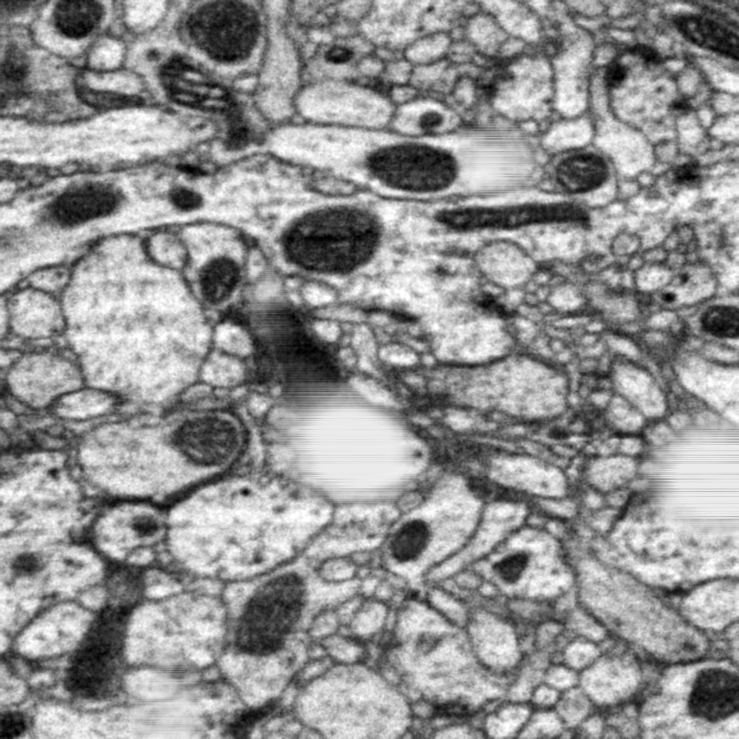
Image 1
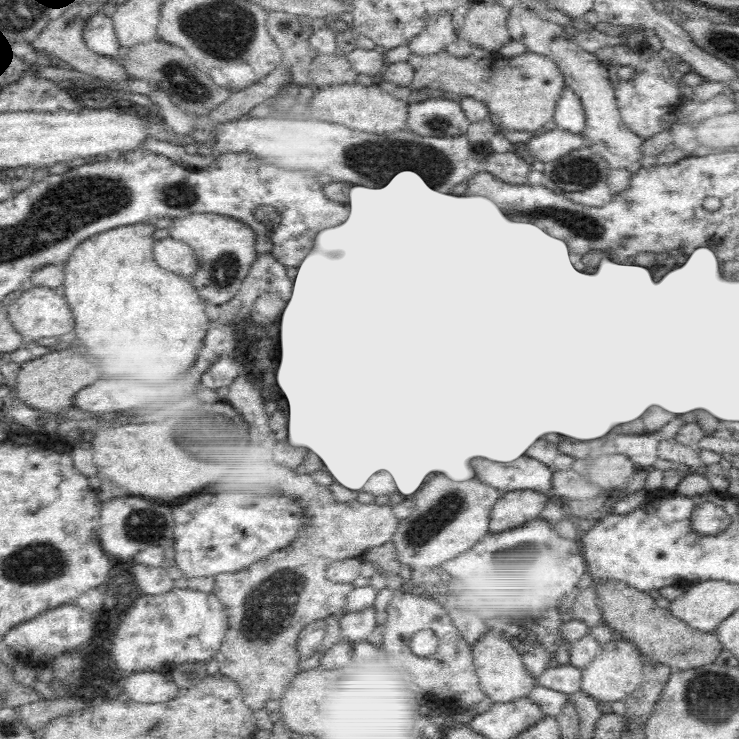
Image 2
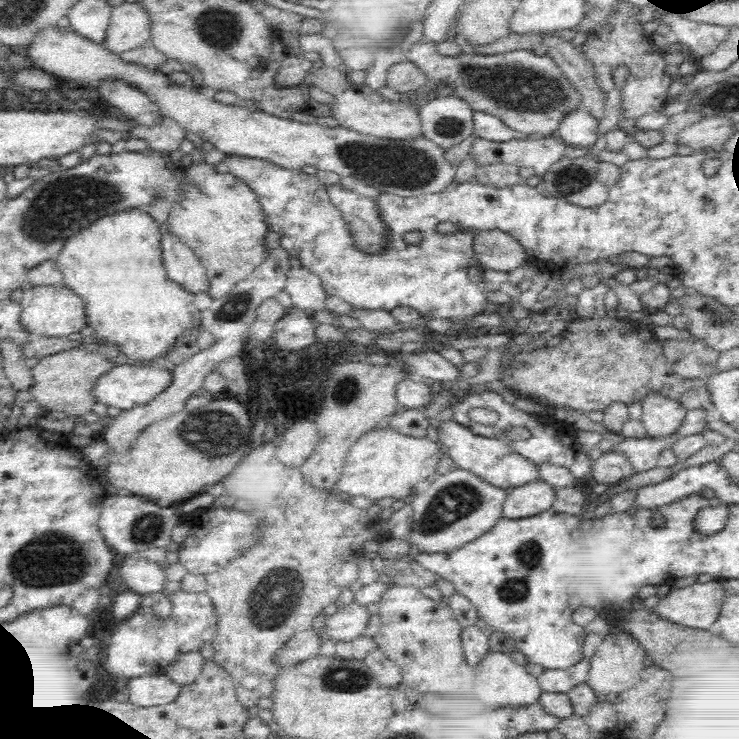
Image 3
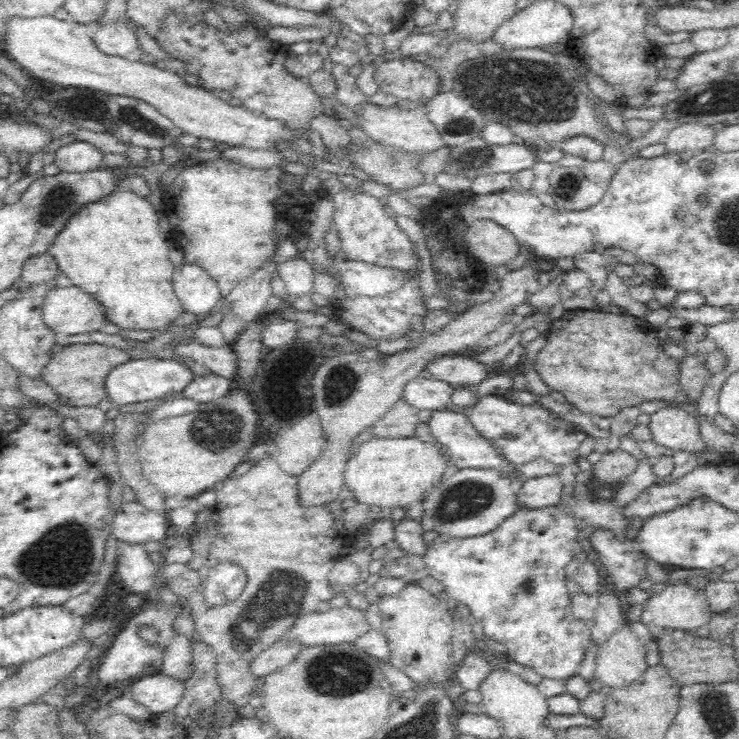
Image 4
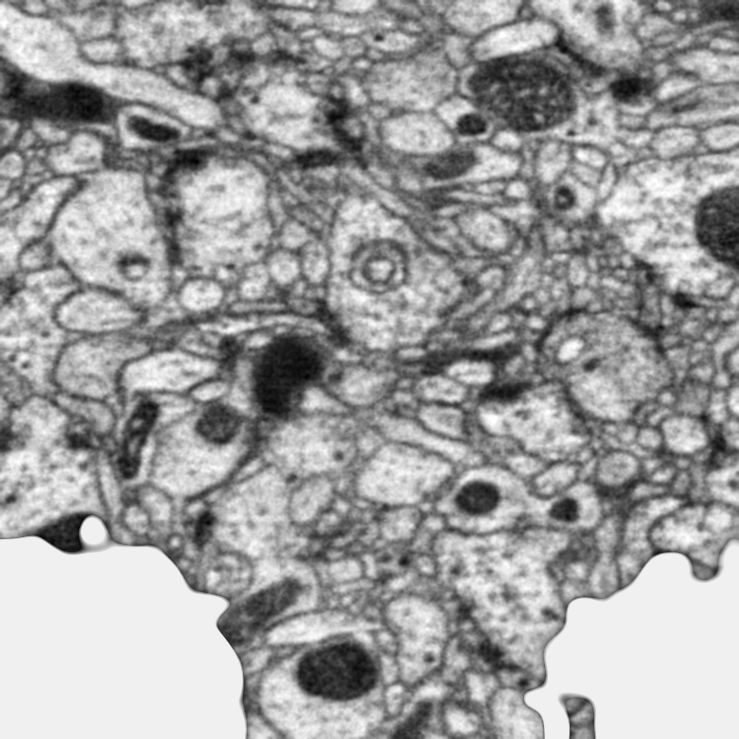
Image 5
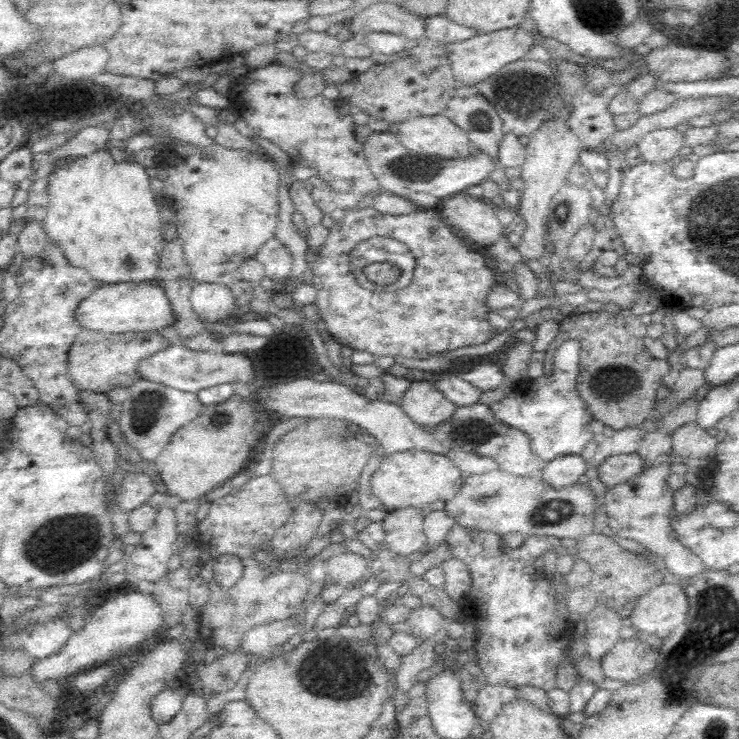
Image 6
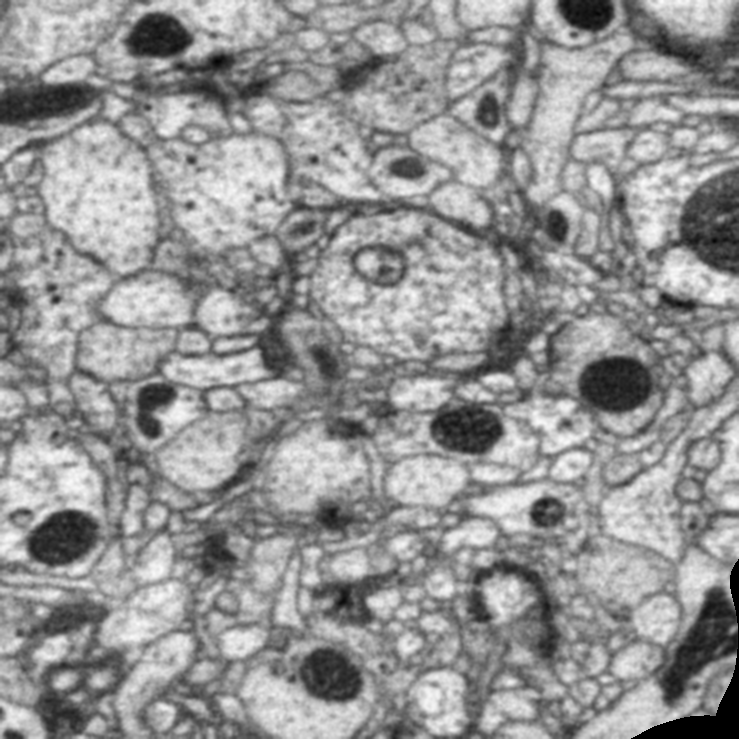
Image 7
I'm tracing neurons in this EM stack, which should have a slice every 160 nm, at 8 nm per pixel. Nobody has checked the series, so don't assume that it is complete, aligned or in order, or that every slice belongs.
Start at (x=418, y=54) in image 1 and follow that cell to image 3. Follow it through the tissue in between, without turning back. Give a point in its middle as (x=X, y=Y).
(x=439, y=16)

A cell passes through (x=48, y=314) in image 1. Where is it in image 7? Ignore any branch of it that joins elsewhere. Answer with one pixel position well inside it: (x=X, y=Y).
(x=159, y=300)

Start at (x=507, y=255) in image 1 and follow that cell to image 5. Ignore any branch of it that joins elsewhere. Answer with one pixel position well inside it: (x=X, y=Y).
(x=482, y=229)

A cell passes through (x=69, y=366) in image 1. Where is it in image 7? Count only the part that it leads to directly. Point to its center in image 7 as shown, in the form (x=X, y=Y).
(x=107, y=352)

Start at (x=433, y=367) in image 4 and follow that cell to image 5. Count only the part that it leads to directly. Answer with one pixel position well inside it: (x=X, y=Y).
(x=475, y=373)

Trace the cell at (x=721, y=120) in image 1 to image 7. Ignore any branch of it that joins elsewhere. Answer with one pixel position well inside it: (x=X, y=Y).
(x=649, y=146)

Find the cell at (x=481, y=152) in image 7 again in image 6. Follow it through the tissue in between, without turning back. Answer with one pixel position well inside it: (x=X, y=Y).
(x=436, y=136)

